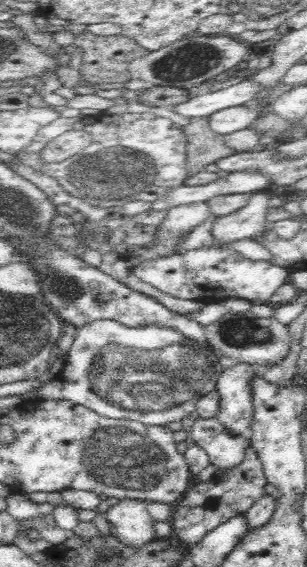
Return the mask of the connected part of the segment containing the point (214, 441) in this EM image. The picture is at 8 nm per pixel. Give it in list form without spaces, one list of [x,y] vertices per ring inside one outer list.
[[[217,418],[195,420],[189,436],[209,457],[209,462],[217,471],[226,472],[242,464],[246,448],[251,447],[247,434],[232,435]]]

